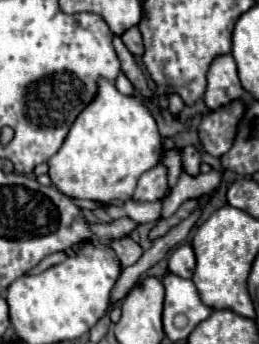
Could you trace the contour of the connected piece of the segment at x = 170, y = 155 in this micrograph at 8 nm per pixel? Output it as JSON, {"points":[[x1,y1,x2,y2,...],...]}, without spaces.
{"points":[[169,148,169,150,165,150,165,152,161,154,161,162,163,162,163,164,167,166,167,170,169,170,169,190,173,190,175,184,177,184,179,174,183,172,179,150,177,150,177,148]]}

